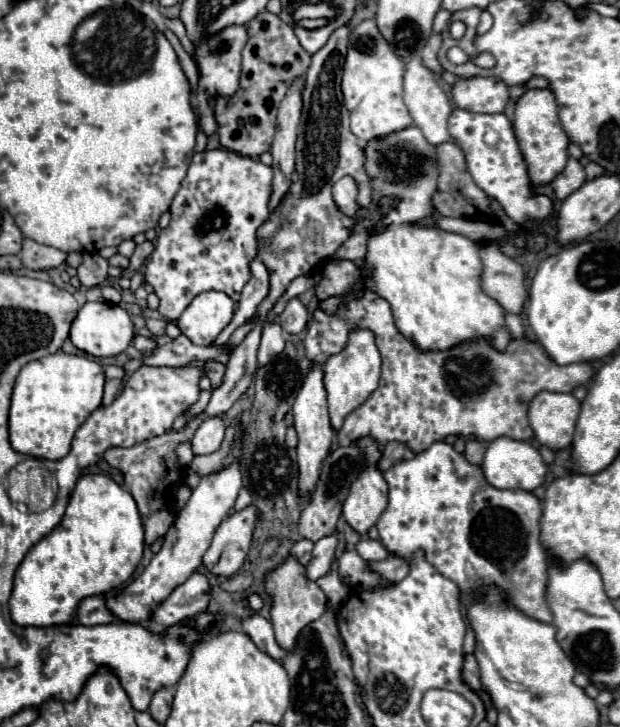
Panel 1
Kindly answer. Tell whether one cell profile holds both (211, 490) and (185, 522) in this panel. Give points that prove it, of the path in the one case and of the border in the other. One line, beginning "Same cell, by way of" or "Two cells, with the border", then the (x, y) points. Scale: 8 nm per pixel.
Same cell, by way of (194, 507)

